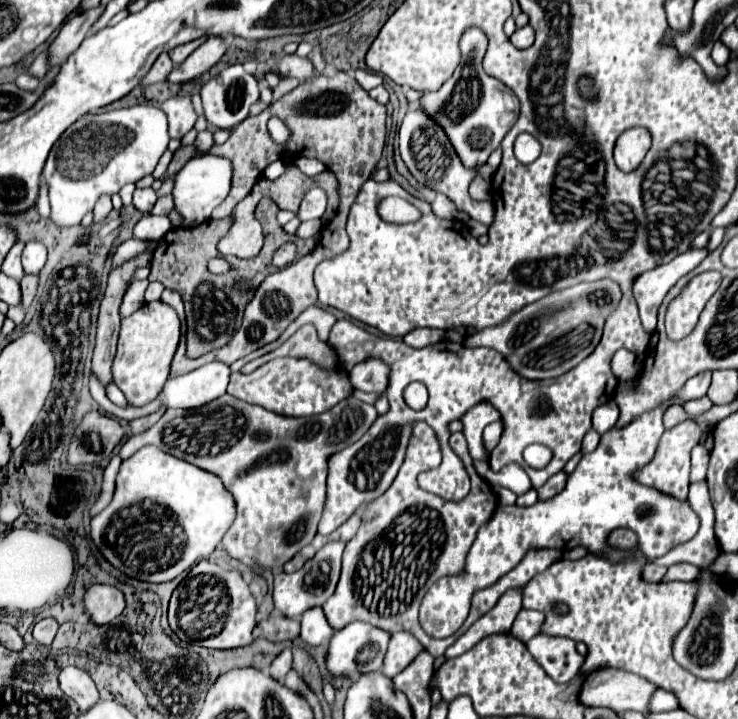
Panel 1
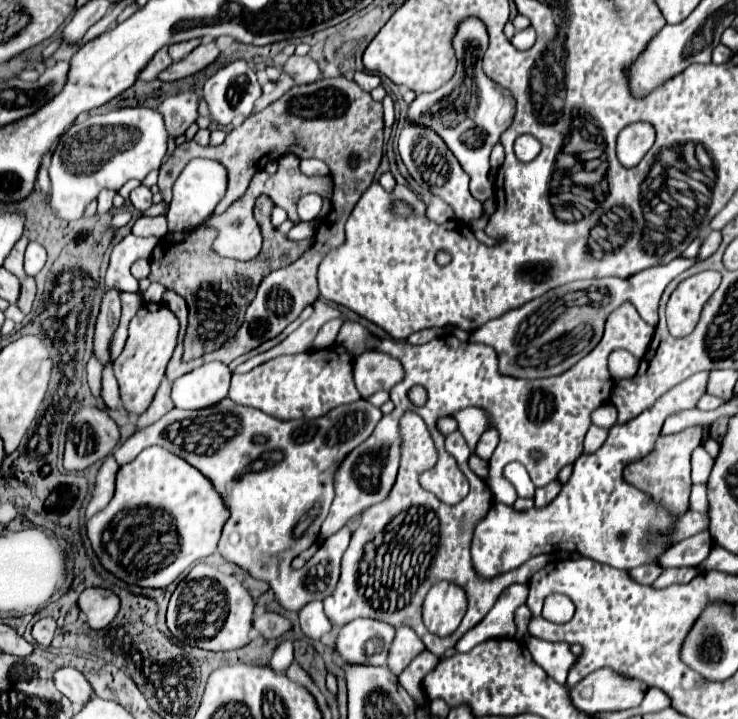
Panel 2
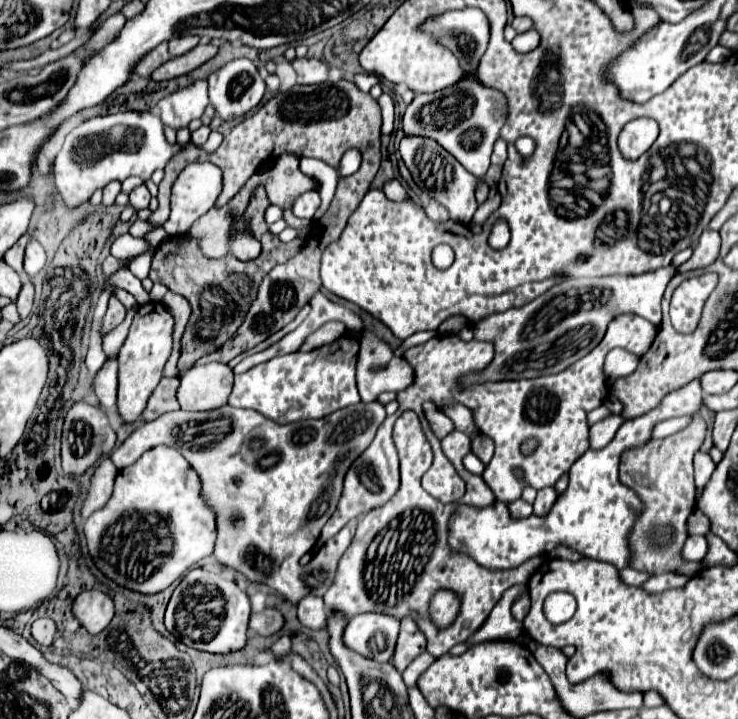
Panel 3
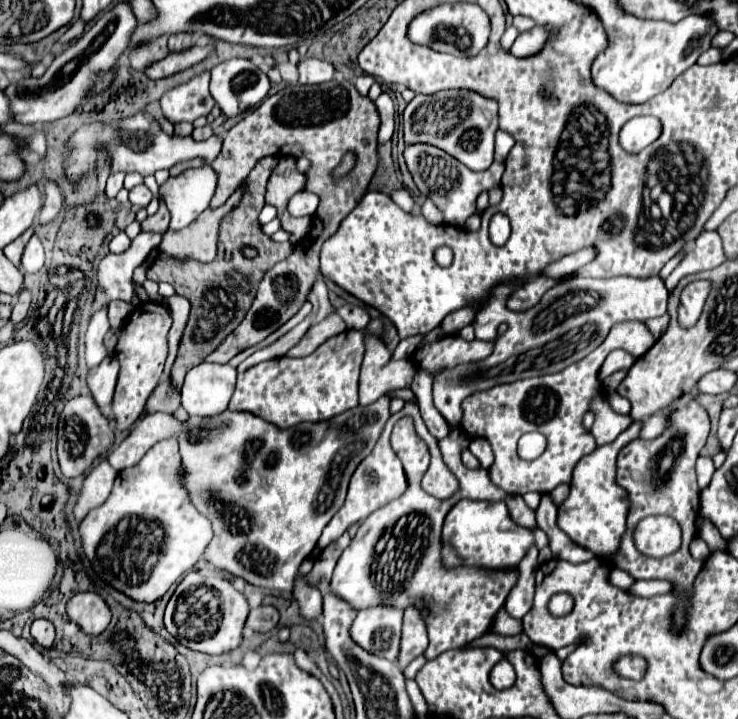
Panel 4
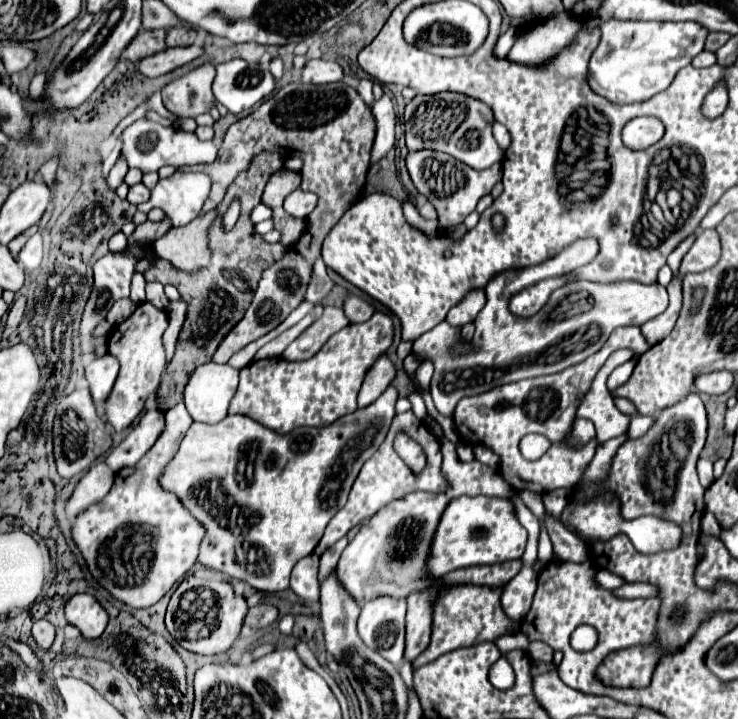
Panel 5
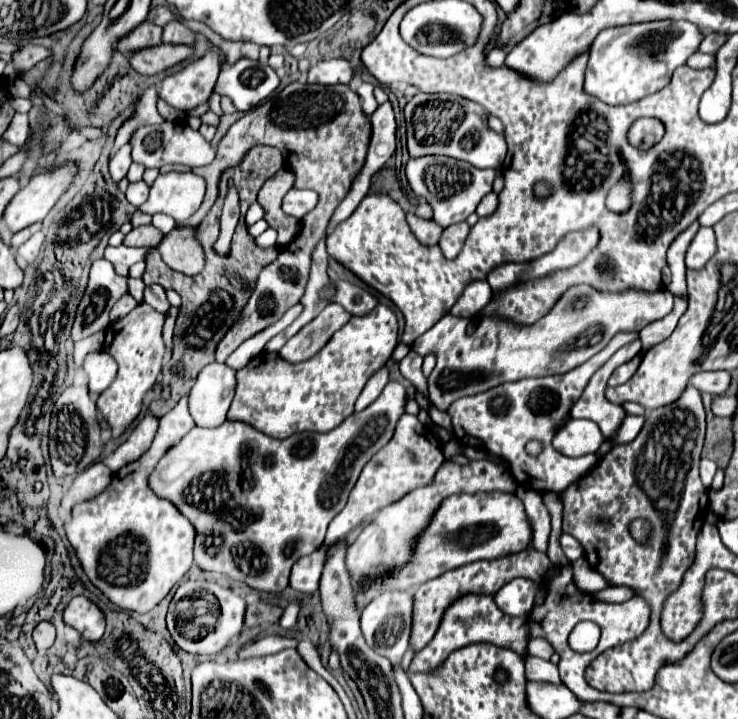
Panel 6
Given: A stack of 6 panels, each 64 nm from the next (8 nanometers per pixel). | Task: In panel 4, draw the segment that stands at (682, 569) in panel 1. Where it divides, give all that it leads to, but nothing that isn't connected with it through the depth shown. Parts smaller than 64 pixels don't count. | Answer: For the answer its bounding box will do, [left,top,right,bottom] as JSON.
[628,580,674,598]

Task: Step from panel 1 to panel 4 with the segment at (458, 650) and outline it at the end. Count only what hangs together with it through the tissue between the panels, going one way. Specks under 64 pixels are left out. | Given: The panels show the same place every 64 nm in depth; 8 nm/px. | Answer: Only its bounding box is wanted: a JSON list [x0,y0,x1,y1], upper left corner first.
[490,606,522,636]

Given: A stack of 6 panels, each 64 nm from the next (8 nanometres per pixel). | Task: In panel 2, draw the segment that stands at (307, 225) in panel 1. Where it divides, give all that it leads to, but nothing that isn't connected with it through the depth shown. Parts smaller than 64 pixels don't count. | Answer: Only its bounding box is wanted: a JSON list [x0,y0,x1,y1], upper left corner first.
[288,222,316,240]

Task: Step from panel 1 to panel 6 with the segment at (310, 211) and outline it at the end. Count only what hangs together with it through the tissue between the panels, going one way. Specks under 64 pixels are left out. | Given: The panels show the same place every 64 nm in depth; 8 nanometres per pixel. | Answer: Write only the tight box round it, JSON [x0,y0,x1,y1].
[282,188,318,218]

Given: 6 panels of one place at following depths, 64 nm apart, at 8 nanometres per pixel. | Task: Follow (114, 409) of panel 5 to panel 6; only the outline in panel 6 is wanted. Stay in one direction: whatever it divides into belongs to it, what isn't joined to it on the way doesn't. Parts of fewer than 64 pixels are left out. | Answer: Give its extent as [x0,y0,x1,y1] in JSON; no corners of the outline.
[98,302,164,438]

